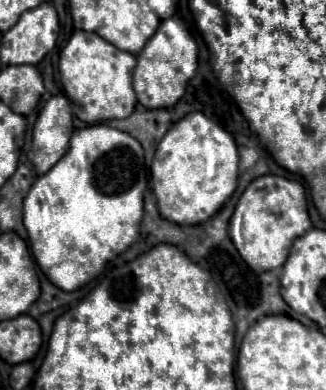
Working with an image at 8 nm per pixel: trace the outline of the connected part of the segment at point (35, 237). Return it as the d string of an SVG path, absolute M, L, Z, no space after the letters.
M106 124L86 126L72 134L70 150L58 160L56 166L52 166L32 184L24 200L24 226L30 250L40 270L54 286L66 292L86 286L104 270L110 260L138 240L146 182L144 150L130 134Z

